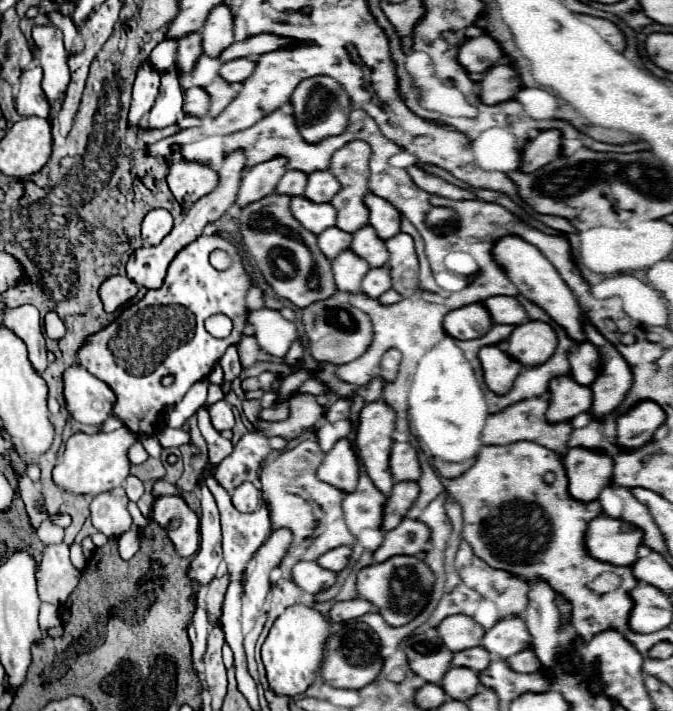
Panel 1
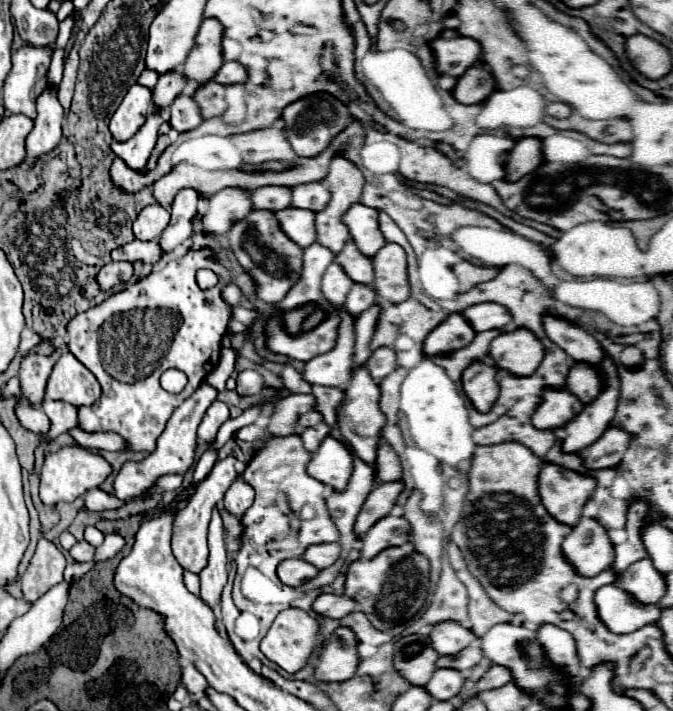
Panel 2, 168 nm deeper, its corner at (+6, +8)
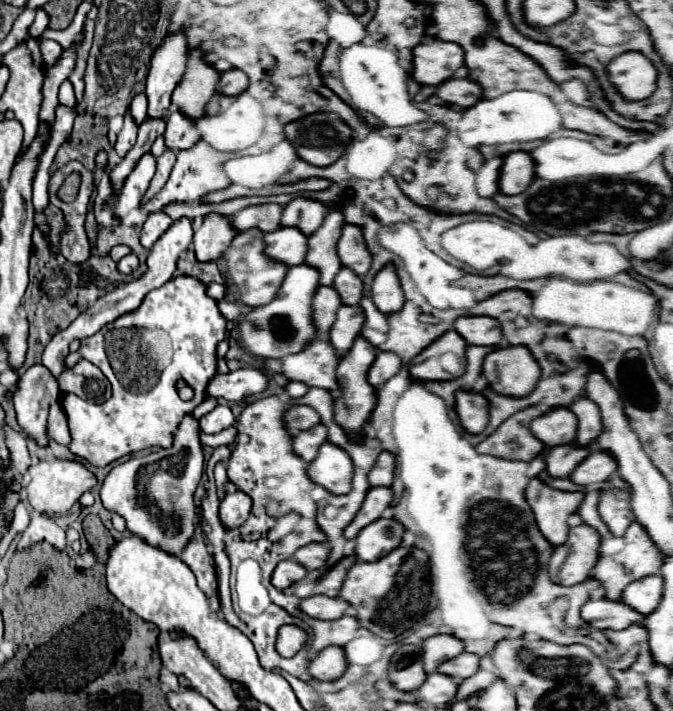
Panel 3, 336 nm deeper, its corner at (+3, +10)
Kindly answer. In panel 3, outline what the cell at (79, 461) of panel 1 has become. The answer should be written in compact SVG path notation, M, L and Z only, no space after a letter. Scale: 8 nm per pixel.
M41 460L35 466L29 468L29 476L31 482L23 488L27 494L29 504L49 516L57 516L57 514L65 514L79 498L83 492L91 490L97 484L95 474L83 466L83 462L79 460Z

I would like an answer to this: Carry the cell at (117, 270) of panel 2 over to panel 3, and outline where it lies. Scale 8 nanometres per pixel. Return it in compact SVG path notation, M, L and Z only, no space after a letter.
M129 254L129 256L125 256L125 258L121 258L121 260L117 262L117 270L119 270L121 274L131 274L137 266L139 266L139 260L137 260L135 254Z

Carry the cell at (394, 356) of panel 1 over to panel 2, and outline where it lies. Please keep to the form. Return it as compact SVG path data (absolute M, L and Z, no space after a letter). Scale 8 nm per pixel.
M378 348L372 352L372 356L366 362L366 368L370 376L380 382L386 378L392 370L396 370L396 352L392 348Z

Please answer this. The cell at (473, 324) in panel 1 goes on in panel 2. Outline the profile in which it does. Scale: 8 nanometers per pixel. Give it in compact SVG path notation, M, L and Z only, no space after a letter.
M450 314L430 336L424 340L426 356L448 356L458 348L464 348L472 342L476 334L470 332L470 324L462 320L462 314Z

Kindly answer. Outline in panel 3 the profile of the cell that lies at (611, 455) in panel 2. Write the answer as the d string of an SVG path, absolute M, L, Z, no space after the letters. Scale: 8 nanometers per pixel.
M595 450L585 458L585 462L581 462L573 470L571 480L581 486L591 486L611 478L615 472L617 472L617 462L613 462L609 454L601 454L601 450Z

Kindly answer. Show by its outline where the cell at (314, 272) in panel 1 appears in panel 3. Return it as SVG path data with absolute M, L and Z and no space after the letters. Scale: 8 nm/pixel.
M245 230L245 234L237 234L233 238L233 242L225 254L229 276L237 284L237 288L241 292L241 300L251 308L271 302L287 274L285 266L277 266L277 262L269 262L269 258L265 258L265 254L261 254L261 250L265 250L261 230Z

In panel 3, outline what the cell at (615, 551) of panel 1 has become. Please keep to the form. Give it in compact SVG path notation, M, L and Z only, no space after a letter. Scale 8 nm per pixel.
M587 524L573 526L565 544L557 546L551 562L549 576L553 582L573 586L589 578L589 572L597 564L601 548L601 536Z

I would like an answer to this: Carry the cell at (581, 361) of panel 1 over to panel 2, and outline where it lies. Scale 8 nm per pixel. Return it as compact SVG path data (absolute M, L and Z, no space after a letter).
M578 364L570 368L566 390L574 394L582 404L592 404L600 394L598 380L594 380L594 372L586 372L586 368L578 368Z

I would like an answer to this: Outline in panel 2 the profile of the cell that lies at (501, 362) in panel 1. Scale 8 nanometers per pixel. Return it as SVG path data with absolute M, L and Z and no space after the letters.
M472 364L470 368L464 370L462 374L462 388L464 394L468 396L470 404L478 410L478 412L488 412L494 404L494 400L498 398L498 382L496 378L496 368L494 366L486 366L482 364Z

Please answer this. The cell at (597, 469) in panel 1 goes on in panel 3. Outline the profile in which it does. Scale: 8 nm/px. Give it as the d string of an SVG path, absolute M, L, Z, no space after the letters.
M531 478L525 496L533 508L537 526L543 532L543 536L555 546L563 544L565 538L569 538L567 518L579 508L585 494L555 490L539 478Z

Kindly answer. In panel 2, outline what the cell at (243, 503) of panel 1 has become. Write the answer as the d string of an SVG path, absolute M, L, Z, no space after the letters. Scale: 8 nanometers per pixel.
M234 480L234 484L228 488L222 504L226 508L226 512L230 512L232 516L242 516L254 502L254 490L250 488L250 484L246 484L244 480Z

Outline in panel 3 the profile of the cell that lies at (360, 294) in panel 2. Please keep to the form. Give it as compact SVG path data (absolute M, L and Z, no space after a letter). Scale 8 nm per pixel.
M341 306L337 312L337 320L331 328L331 344L341 352L349 352L349 346L353 346L353 338L361 334L361 328L365 324L365 312L357 306Z

